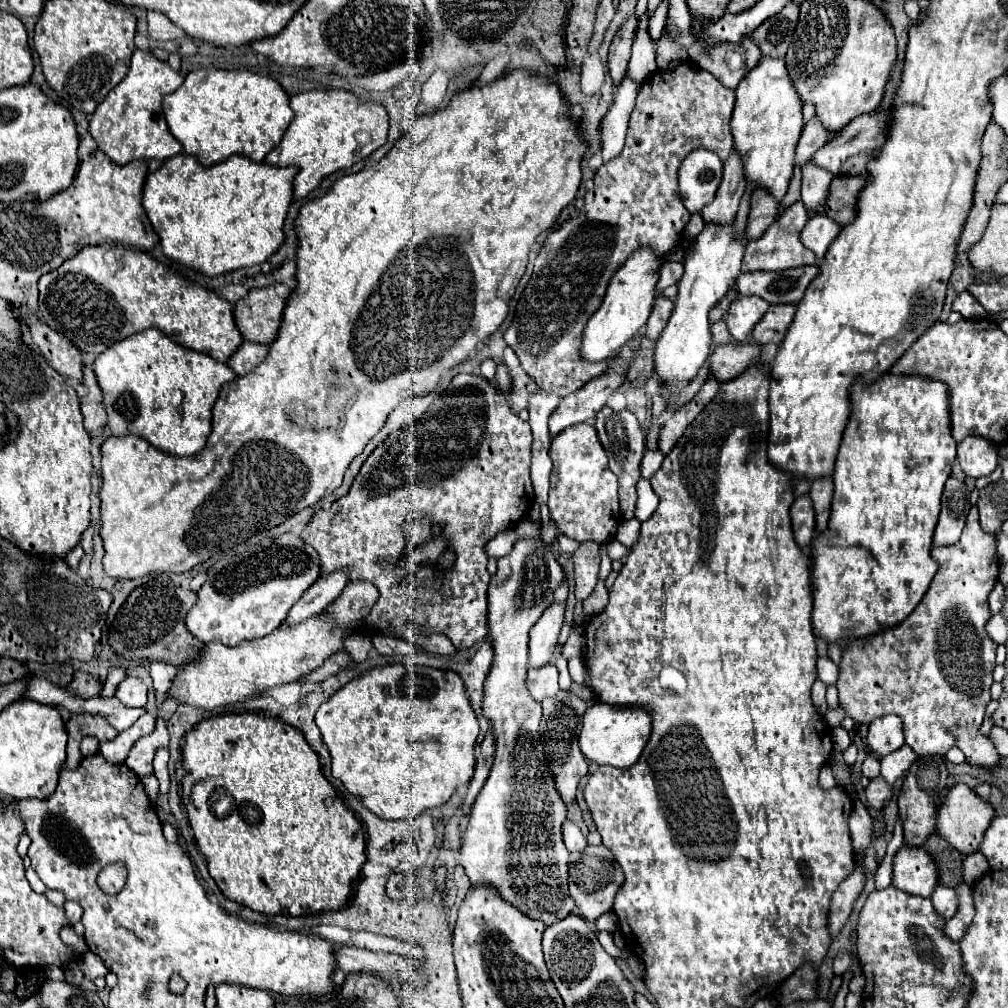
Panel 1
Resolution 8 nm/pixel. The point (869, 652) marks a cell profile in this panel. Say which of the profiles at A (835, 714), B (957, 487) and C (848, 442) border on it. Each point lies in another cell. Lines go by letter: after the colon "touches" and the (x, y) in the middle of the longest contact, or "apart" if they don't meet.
A: touches (844, 708)
B: touches (959, 536)
C: touches (914, 607)

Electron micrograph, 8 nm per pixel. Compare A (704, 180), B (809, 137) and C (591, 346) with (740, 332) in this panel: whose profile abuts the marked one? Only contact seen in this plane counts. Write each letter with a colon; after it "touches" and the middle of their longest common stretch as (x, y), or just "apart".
A: apart
B: apart
C: apart

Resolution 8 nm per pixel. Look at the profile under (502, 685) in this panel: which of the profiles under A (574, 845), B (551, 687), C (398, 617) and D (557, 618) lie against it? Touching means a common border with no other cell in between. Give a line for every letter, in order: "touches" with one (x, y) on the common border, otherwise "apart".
A: touches (562, 838)
B: touches (528, 689)
C: touches (487, 608)
D: touches (529, 632)

